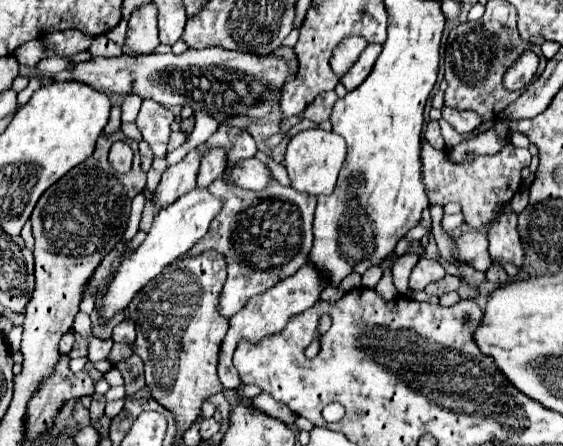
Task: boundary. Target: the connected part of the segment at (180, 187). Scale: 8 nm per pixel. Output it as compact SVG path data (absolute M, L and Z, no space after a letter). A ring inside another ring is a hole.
M192 148L176 166L168 166L168 170L162 174L162 180L156 188L156 196L152 202L158 208L164 208L172 202L176 202L182 194L196 188L196 178L200 170L202 154L198 148Z

